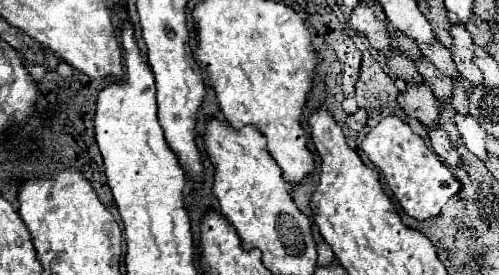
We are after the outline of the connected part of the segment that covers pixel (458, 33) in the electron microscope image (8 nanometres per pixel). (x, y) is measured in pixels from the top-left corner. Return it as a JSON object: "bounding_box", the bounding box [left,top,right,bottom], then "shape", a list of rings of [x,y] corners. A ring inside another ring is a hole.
{"bounding_box":[449,26,483,84],"shape":[[[451,26],[449,34],[453,36],[453,62],[457,64],[457,70],[463,78],[471,80],[473,84],[483,84],[483,74],[481,70],[473,64],[473,40],[469,36],[469,32],[463,26]]]}

